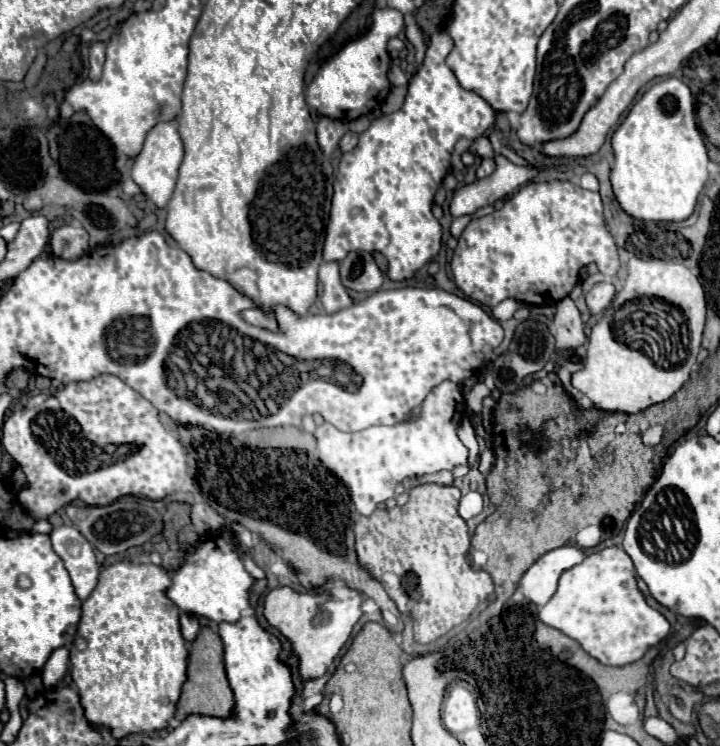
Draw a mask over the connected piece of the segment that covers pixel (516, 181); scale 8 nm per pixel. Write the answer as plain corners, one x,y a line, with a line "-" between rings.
495,155
495,171
485,177
477,179
473,185
465,185
455,191
455,197
451,201
451,213
453,217
461,217
467,213
473,213
475,209
483,205
493,205
497,199
505,199
511,193
515,193
521,185
531,181
541,169
537,165
515,165
503,155

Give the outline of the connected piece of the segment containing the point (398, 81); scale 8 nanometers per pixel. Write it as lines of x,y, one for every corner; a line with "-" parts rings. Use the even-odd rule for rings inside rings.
392,64
388,72
388,79
392,86
406,86
408,83
407,75
396,64

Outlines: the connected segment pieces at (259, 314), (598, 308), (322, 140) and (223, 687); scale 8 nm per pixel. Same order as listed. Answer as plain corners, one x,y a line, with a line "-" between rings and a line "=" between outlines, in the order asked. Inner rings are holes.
243,311
243,319
247,319
251,325
259,325
275,331
275,319
269,311
=
603,281
603,283
593,285
593,287
587,291
587,295
585,295
589,311
591,311
593,315
605,311
605,309
611,305
613,295
615,295
615,287
613,287
609,281
=
321,117
317,123
317,139
319,145
323,149
325,155
331,155
337,147
341,137
347,133
347,123
339,121
339,119
331,119
331,117
=
203,627
193,641
193,653
189,657
189,669
187,669
187,681
183,685
181,693
181,705
177,705
175,719
183,721
189,715
207,715
207,717
221,717
227,719
233,715
235,699
233,691
229,687
227,675
225,675
225,663
223,663
223,643
219,635
215,635
209,627

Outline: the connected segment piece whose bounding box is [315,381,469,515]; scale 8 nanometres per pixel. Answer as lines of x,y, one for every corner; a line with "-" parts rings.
439,383
423,401
417,421
401,421
393,427
369,427
357,433
343,433
329,425
319,425
317,457
329,467
349,489
351,499
361,515
371,515
381,503
393,497
395,487
407,477
421,477
441,469
467,465
467,447
457,437
459,419
463,419
465,397
451,383

